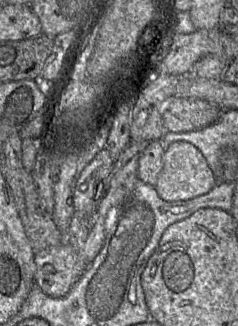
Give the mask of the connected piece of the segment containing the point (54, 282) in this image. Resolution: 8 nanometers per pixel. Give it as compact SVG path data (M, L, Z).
M68 242L36 252L34 261L35 285L52 298L66 296L86 270Z

